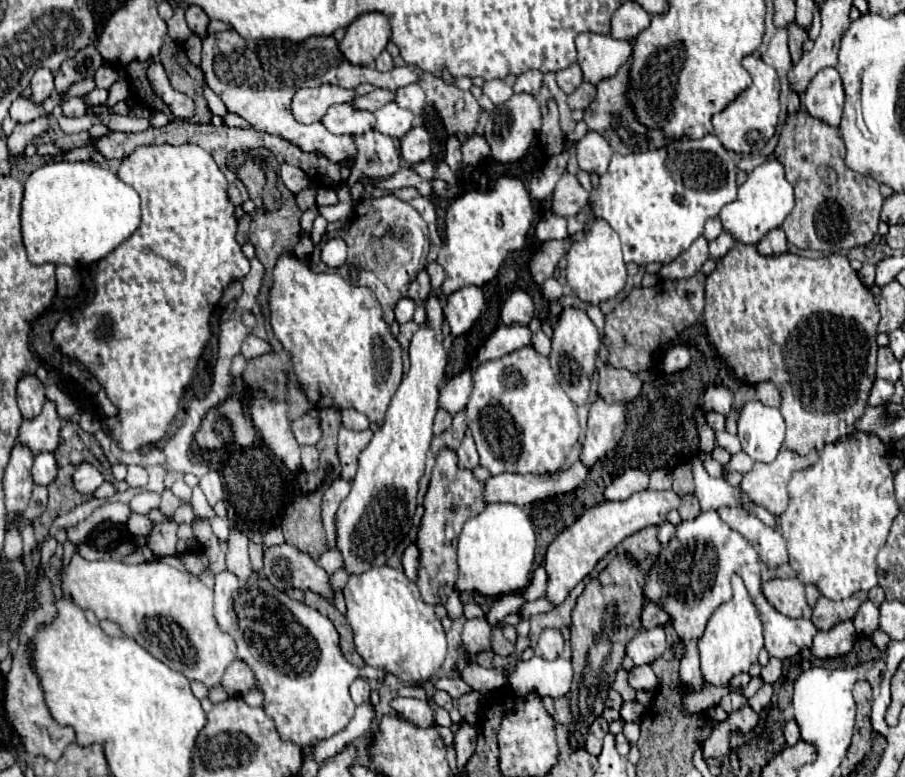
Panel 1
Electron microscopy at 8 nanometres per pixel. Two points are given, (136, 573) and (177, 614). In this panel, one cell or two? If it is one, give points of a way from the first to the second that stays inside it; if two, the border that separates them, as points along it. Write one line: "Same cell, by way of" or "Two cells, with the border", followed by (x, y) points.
Same cell, by way of (157, 597)

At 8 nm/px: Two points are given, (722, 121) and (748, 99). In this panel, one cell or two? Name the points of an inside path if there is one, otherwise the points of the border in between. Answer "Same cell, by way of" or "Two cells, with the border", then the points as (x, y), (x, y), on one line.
Same cell, by way of (723, 119)

